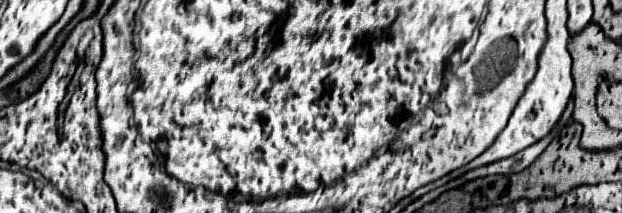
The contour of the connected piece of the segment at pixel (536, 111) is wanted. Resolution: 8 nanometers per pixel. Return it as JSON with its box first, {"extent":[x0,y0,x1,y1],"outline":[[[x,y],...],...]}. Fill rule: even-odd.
{"extent":[445,75,573,181],"outline":[[[535,75],[535,79],[527,85],[525,93],[521,95],[521,99],[519,99],[519,103],[517,103],[507,127],[501,131],[501,135],[495,139],[495,143],[485,153],[481,153],[471,163],[467,163],[465,167],[455,169],[453,173],[449,173],[445,177],[445,181],[455,179],[455,177],[463,175],[465,171],[475,169],[479,165],[485,165],[485,163],[491,163],[491,161],[499,161],[503,157],[511,157],[511,155],[519,153],[521,149],[525,149],[527,145],[533,145],[535,141],[539,141],[539,137],[545,137],[555,127],[555,123],[559,121],[571,91],[573,91],[573,77],[571,75]]]}

